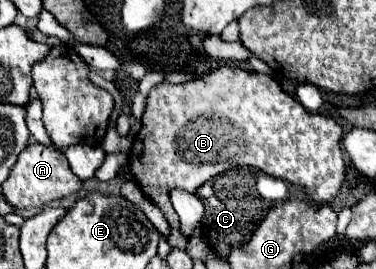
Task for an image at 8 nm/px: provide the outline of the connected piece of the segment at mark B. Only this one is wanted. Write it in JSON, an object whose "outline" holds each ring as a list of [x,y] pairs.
{"outline":[[[219,67],[203,79],[169,85],[159,83],[147,95],[147,107],[143,113],[143,127],[137,135],[132,151],[129,151],[129,169],[135,177],[141,191],[159,207],[169,223],[169,245],[173,249],[187,249],[189,237],[179,229],[179,215],[175,213],[169,195],[173,189],[185,189],[195,193],[203,183],[207,183],[213,175],[223,173],[233,167],[257,167],[267,175],[281,177],[289,183],[297,183],[307,189],[307,195],[325,203],[339,193],[339,187],[345,179],[345,163],[341,153],[341,137],[343,129],[333,117],[325,117],[319,113],[309,113],[293,97],[289,97],[271,77],[249,73],[239,67]]]}

